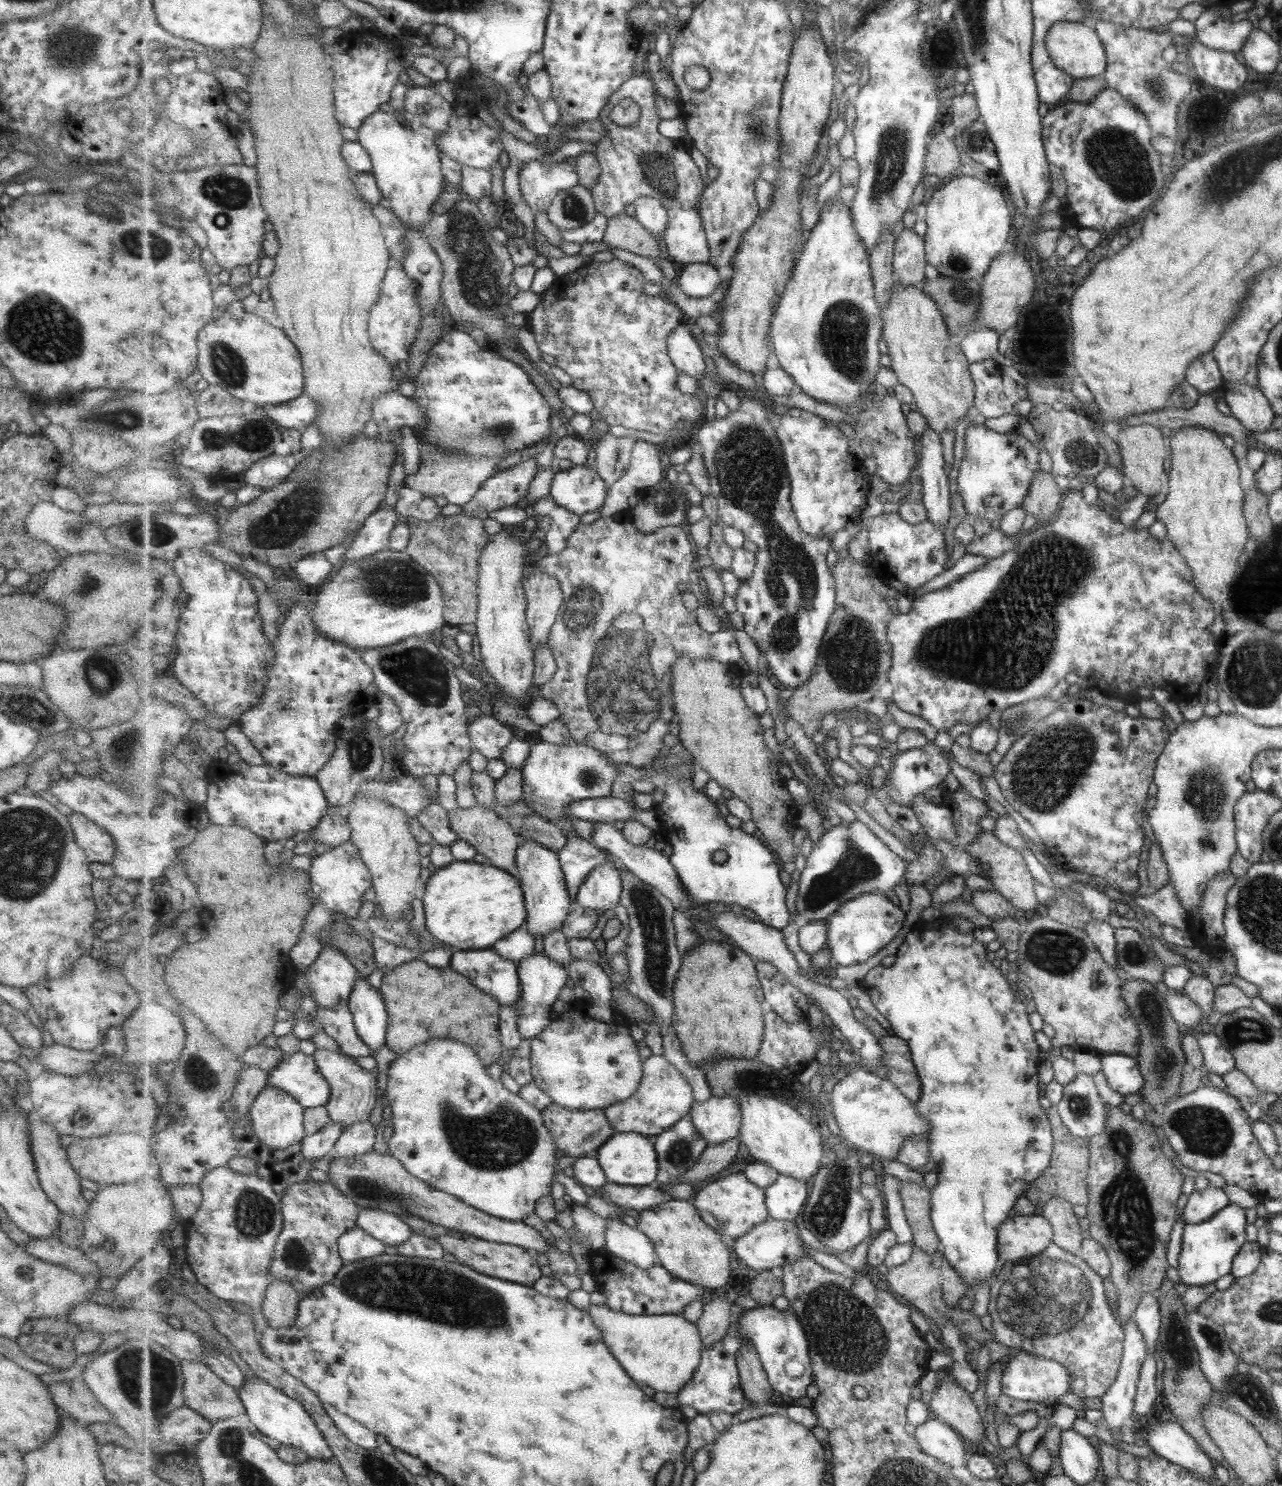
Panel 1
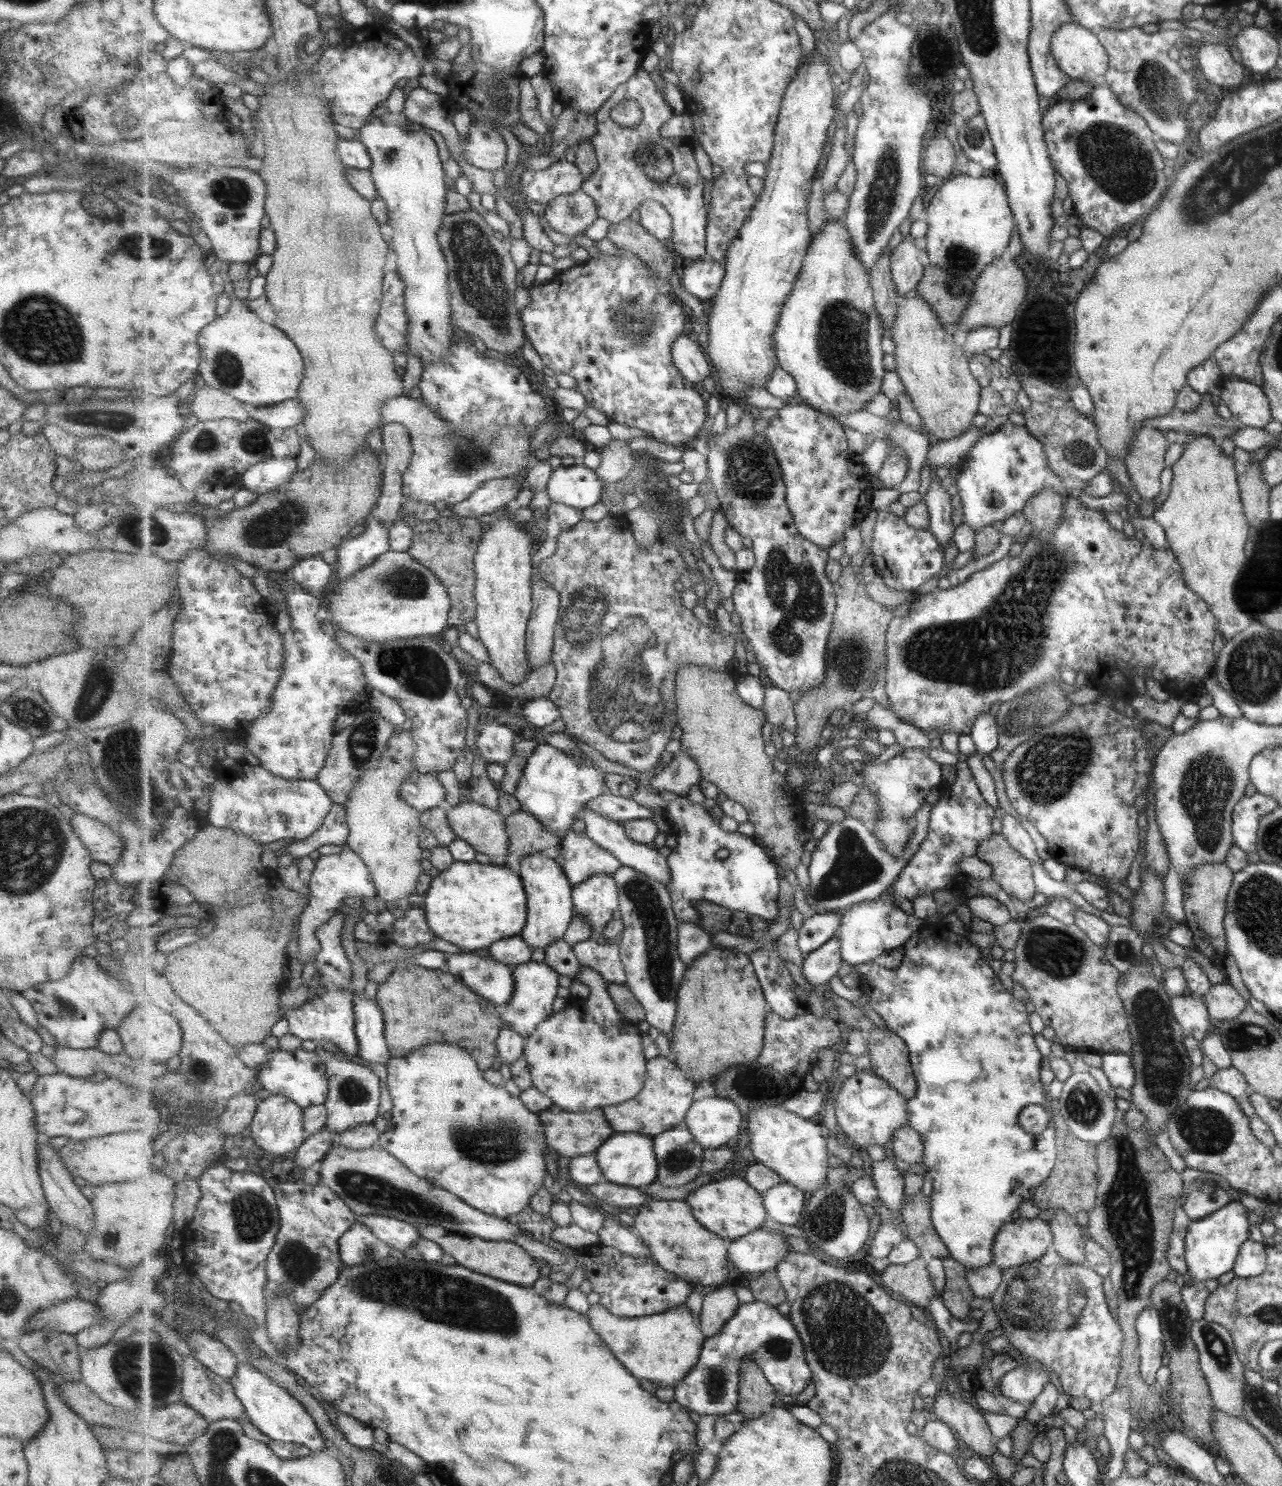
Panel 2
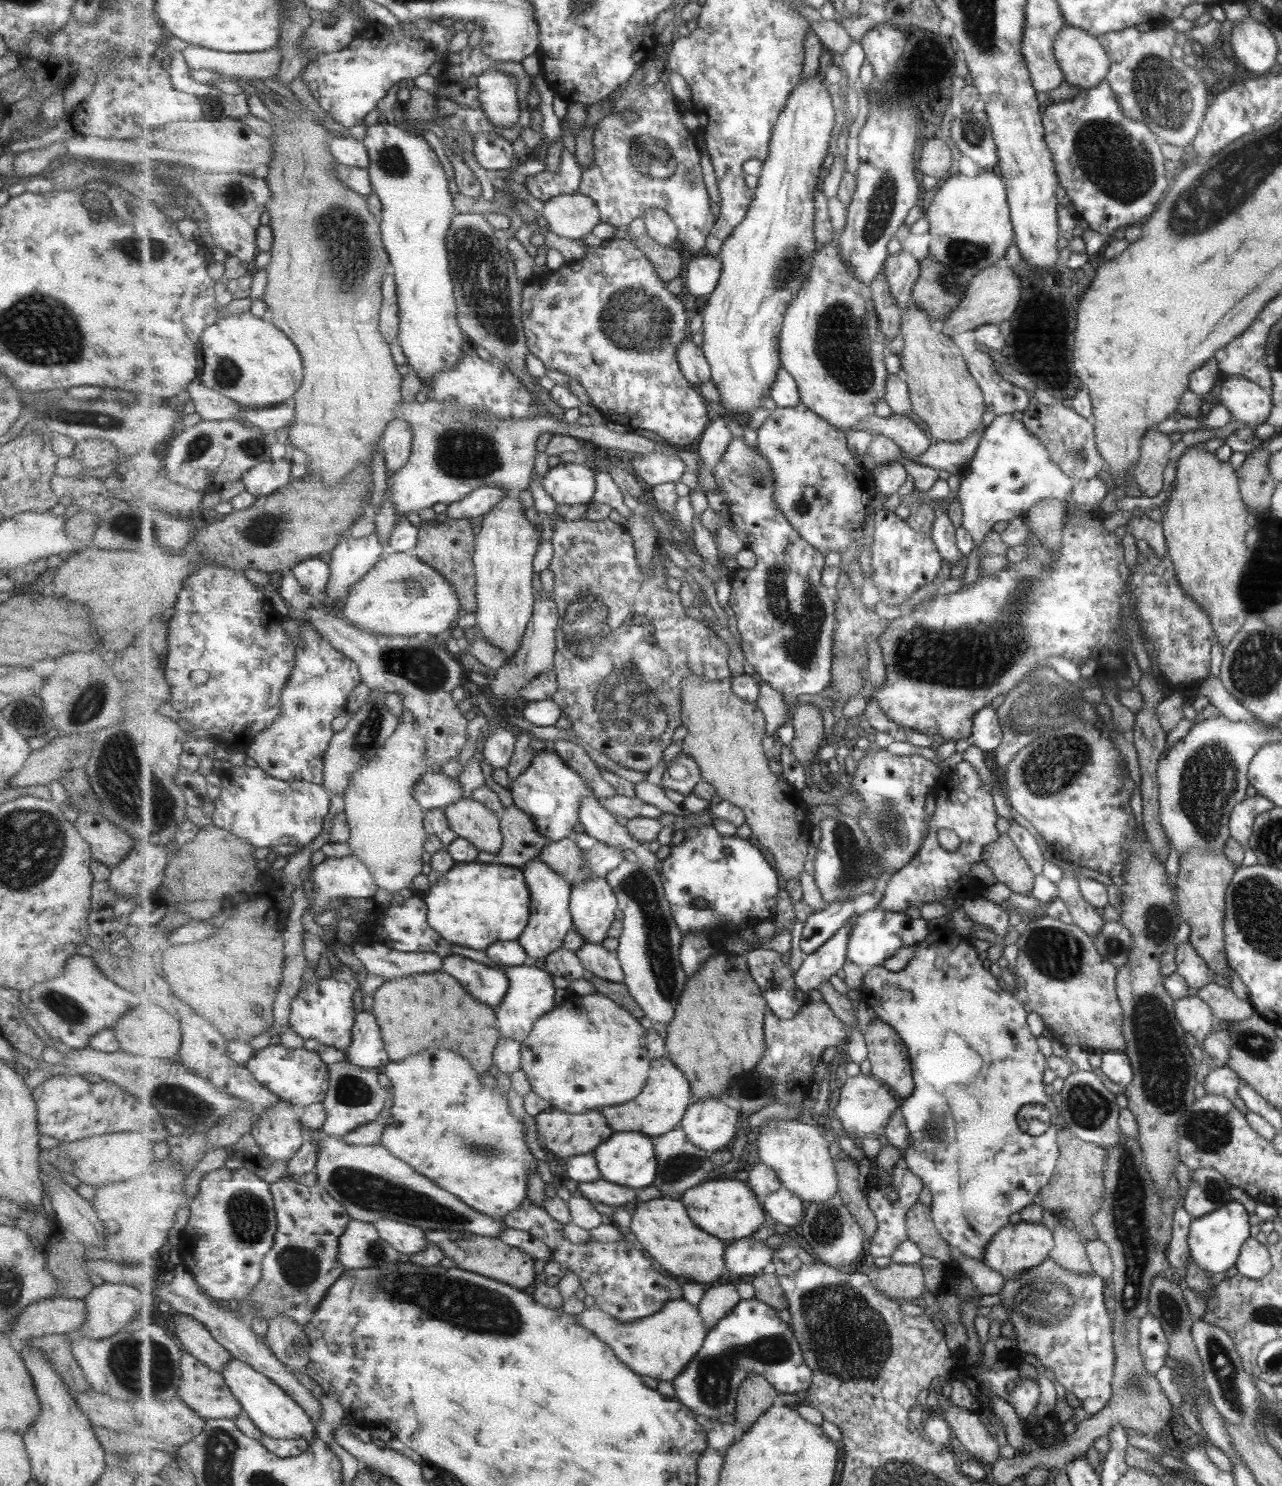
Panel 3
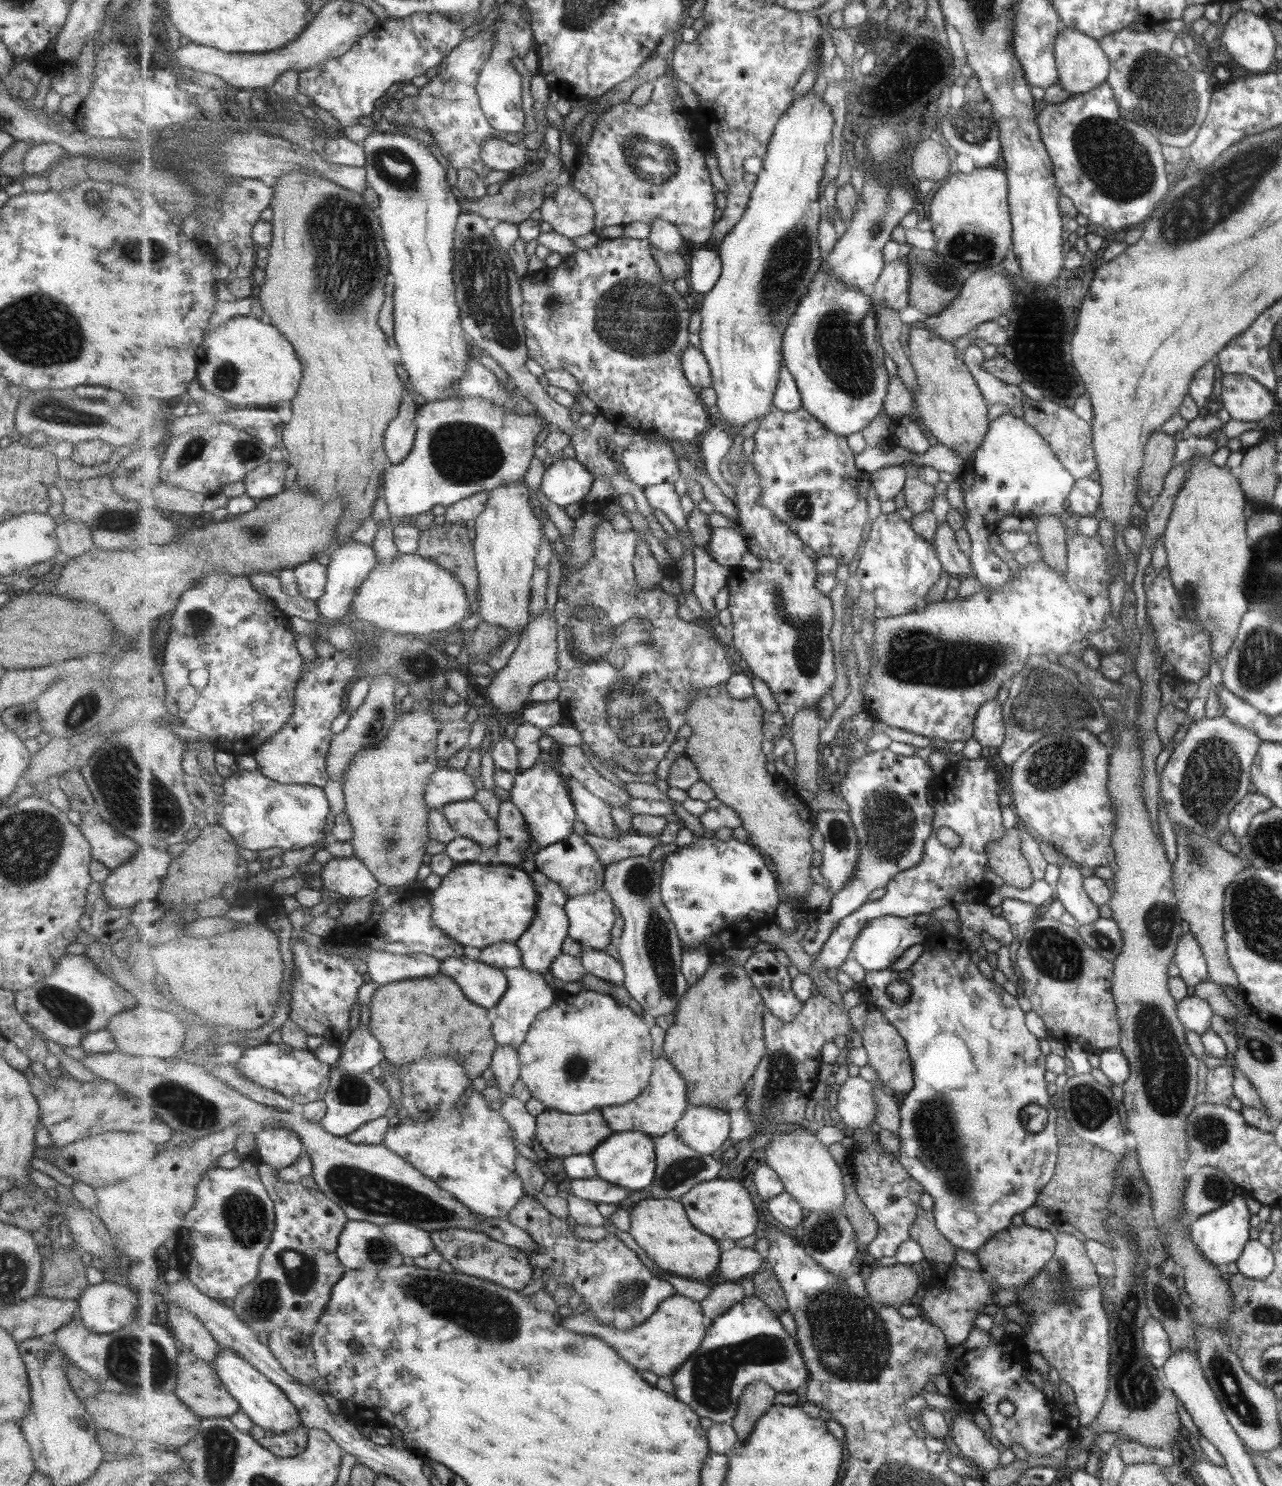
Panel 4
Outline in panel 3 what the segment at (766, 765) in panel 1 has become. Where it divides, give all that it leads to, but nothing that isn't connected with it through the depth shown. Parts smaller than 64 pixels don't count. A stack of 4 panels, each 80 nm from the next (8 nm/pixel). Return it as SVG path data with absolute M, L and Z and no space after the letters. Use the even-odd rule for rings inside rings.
M692 674L682 682L682 721L690 731L687 738L680 743L681 751L694 758L702 772L703 780L715 786L718 796L741 807L746 816L746 823L753 831L752 840L771 856L781 880L799 879L805 870L805 858L809 858L809 838L811 827L809 820L810 805L803 801L799 790L790 786L783 773L773 773L769 768L769 759L763 748L763 738L768 727L766 716L755 702L739 698L732 689L732 678L725 680L707 680L704 676Z

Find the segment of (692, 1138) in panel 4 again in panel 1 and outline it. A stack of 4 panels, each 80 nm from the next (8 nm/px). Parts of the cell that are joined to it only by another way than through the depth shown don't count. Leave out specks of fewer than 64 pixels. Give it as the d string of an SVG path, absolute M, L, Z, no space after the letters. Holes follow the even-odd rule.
M713 1095L709 1100L695 1101L690 1111L696 1129L709 1145L723 1144L740 1136L743 1114L737 1099Z

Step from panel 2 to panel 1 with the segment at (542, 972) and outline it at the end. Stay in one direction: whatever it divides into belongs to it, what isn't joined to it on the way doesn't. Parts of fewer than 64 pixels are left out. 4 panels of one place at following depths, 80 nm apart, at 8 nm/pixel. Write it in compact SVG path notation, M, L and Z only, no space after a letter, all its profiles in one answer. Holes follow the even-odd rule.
M544 951L524 958L518 964L518 967L520 970L521 988L523 990L520 1001L516 1004L518 1025L524 1038L532 1039L541 1034L545 1027L552 1024L553 1017L555 1017L553 1004L557 1002L557 998L561 994L561 988L567 984L569 972L568 968L559 965Z

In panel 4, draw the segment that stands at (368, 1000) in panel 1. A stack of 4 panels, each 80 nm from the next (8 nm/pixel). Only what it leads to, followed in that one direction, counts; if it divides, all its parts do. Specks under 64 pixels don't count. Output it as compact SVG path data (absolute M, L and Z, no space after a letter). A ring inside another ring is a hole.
M369 1025L358 1026L340 1048L342 1053L338 1066L351 1074L363 1074L373 1070L386 1058L381 1044L372 1034Z

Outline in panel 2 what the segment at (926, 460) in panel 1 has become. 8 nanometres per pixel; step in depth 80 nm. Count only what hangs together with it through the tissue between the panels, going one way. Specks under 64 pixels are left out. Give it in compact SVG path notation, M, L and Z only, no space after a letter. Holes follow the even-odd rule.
M927 462L927 466L934 472L929 491L924 496L925 504L929 507L931 517L930 530L936 535L940 545L945 546L945 544L952 541L954 531L954 526L950 519L950 496L939 485L940 479L935 475L937 466L932 466L930 462Z

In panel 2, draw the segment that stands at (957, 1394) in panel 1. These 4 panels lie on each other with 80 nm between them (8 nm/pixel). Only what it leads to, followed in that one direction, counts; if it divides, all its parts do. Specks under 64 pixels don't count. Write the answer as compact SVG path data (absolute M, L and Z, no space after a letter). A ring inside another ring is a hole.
M943 1389L939 1390L928 1412L932 1414L932 1417L952 1427L957 1438L976 1456L987 1460L991 1458L995 1444L991 1442L987 1424L974 1408L969 1408L967 1403L959 1401L957 1394L949 1394Z

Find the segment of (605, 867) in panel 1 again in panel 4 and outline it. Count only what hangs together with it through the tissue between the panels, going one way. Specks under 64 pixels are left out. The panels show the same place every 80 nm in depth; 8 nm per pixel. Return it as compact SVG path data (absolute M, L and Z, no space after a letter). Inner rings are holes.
M600 888L567 902L569 936L581 944L584 952L607 950L611 942L616 942L612 930L619 915L613 900L606 888Z

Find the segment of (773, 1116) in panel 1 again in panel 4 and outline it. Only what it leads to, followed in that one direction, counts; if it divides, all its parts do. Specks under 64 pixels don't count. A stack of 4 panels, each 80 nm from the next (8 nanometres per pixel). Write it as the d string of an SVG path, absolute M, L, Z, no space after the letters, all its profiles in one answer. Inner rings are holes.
M808 1125L807 1129L799 1129L792 1133L787 1133L784 1135L779 1135L774 1137L765 1148L763 1148L763 1152L767 1158L767 1164L775 1169L775 1172L781 1177L781 1180L783 1181L783 1184L785 1185L786 1191L791 1194L791 1196L794 1196L807 1210L807 1213L810 1214L811 1212L821 1212L826 1214L836 1214L836 1210L838 1208L843 1207L844 1210L844 1204L846 1201L846 1182L844 1179L844 1172L841 1172L841 1165L837 1164L835 1162L835 1159L833 1159L833 1156L829 1153L828 1146L825 1146L825 1144L822 1144L814 1135L814 1126Z

